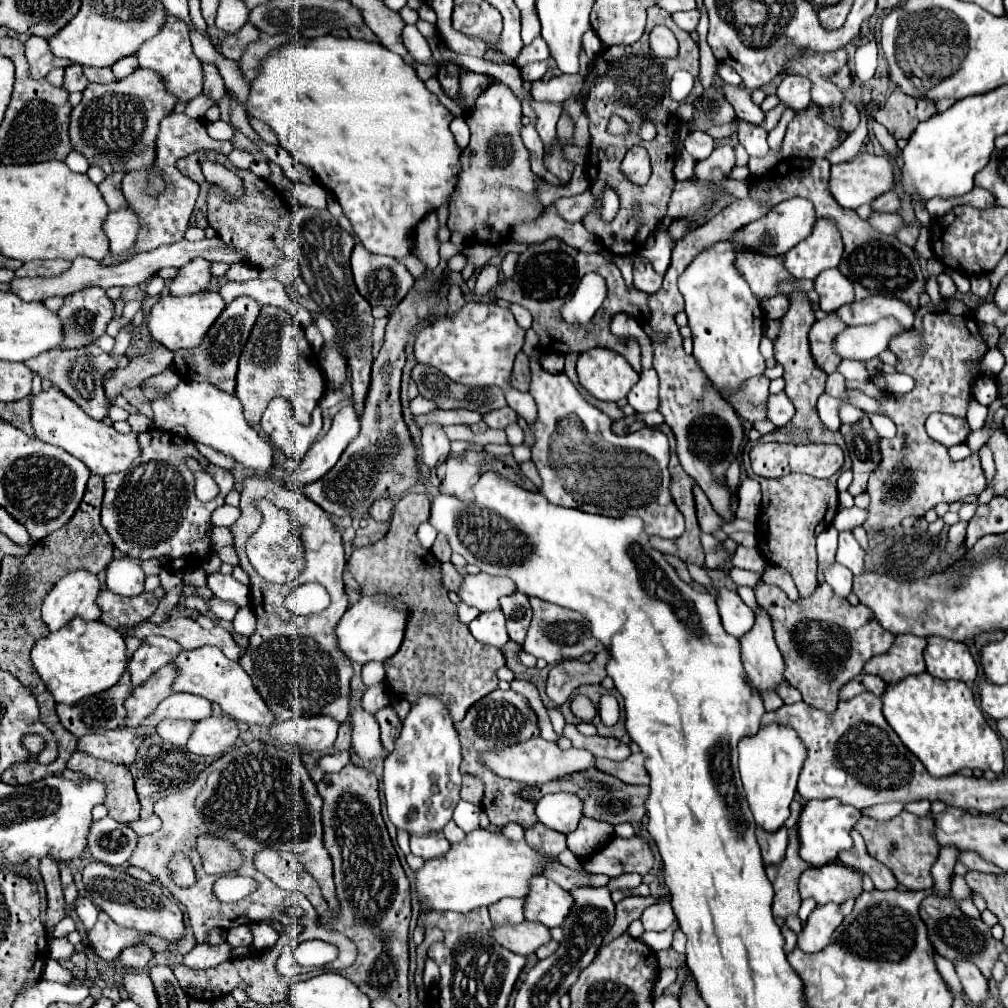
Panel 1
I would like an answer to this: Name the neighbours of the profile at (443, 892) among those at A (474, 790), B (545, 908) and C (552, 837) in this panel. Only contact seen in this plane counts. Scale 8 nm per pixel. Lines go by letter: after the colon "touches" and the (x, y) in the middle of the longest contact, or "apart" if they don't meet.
A: apart
B: touches (528, 883)
C: touches (535, 848)

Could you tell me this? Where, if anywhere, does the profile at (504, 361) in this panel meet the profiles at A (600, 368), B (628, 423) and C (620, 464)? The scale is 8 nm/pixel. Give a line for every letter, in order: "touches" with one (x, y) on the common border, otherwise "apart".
A: apart
B: apart
C: touches (535, 405)

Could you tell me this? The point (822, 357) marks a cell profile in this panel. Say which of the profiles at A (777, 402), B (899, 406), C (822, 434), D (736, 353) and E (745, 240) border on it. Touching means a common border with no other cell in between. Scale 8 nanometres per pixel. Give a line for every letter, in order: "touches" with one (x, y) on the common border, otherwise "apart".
A: apart
B: apart
C: touches (811, 352)
D: apart
E: apart

